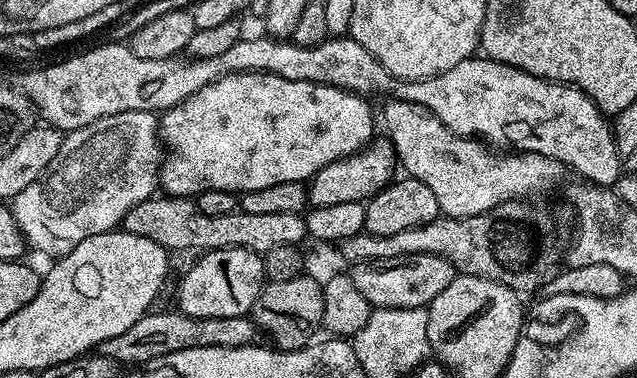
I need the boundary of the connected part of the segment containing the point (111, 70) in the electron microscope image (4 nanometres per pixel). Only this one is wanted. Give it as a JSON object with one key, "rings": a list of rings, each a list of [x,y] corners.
{"rings":[[[266,34],[260,36],[244,35],[237,42],[233,42],[233,46],[229,50],[224,50],[222,54],[216,54],[213,58],[184,58],[182,55],[170,56],[168,60],[146,60],[145,58],[137,58],[137,54],[133,54],[133,50],[123,42],[110,42],[111,44],[103,44],[100,48],[91,48],[88,52],[83,52],[80,56],[71,56],[68,60],[63,60],[60,64],[51,64],[48,68],[35,68],[32,72],[27,72],[17,81],[18,87],[25,93],[37,109],[38,115],[42,117],[46,123],[62,130],[64,133],[77,130],[81,126],[89,126],[93,122],[97,122],[101,118],[109,118],[113,114],[121,114],[129,110],[145,110],[146,112],[155,112],[156,110],[166,110],[177,106],[181,102],[185,102],[185,98],[189,98],[193,94],[197,94],[201,90],[205,90],[205,86],[209,86],[209,82],[217,82],[217,78],[228,76],[234,72],[268,72],[277,78],[289,78],[293,82],[313,82],[314,84],[328,84],[334,88],[340,88],[346,92],[353,92],[357,96],[371,98],[374,92],[384,92],[382,95],[387,98],[396,100],[404,100],[405,102],[413,102],[417,106],[425,106],[431,112],[431,115],[436,116],[441,122],[445,122],[445,126],[449,130],[453,130],[458,136],[469,136],[478,138],[480,141],[486,142],[488,145],[494,146],[499,150],[514,150],[516,152],[532,152],[533,154],[545,154],[549,158],[553,158],[557,162],[561,162],[568,169],[571,168],[575,172],[580,172],[583,175],[584,181],[600,186],[615,186],[619,180],[619,164],[621,168],[621,157],[619,155],[619,144],[615,140],[615,129],[612,121],[603,115],[603,112],[594,102],[589,99],[580,88],[573,88],[569,84],[557,84],[553,80],[542,80],[528,72],[522,72],[516,68],[510,68],[507,64],[499,64],[495,60],[486,58],[472,58],[465,62],[457,62],[457,66],[453,66],[453,70],[445,70],[436,76],[430,76],[424,80],[398,80],[396,76],[391,76],[389,70],[385,70],[385,66],[381,66],[381,62],[377,62],[377,58],[373,58],[373,54],[369,54],[369,50],[365,50],[365,46],[361,46],[361,42],[352,40],[350,35],[343,35],[338,38],[328,38],[323,40],[317,46],[297,46],[290,39],[276,38]]]}

